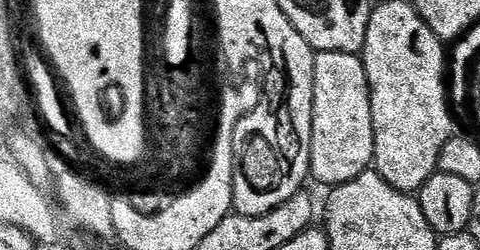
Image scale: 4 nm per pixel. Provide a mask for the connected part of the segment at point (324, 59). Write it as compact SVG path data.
M318 52L313 65L313 85L310 178L324 183L327 189L340 187L368 170L375 161L371 90L362 58L349 53Z

